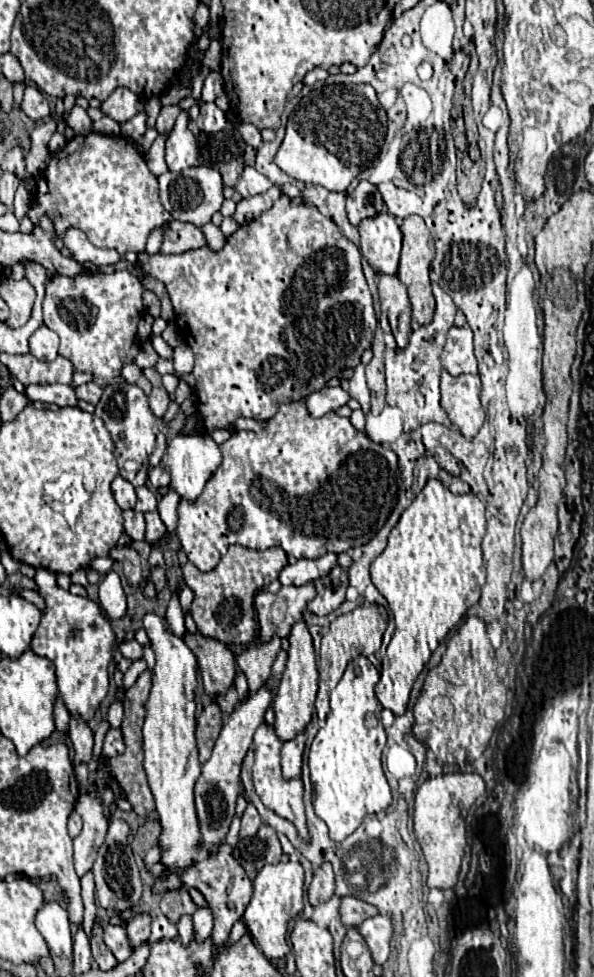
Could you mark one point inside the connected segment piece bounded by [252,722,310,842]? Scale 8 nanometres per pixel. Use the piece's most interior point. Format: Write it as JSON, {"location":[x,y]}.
{"location":[286,797]}

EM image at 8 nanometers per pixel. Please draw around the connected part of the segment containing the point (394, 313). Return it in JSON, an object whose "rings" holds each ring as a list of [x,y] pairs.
{"rings":[[[378,274],[378,294],[382,310],[388,314],[392,334],[396,338],[398,348],[406,348],[410,336],[410,300],[406,294],[406,286],[388,274]]]}

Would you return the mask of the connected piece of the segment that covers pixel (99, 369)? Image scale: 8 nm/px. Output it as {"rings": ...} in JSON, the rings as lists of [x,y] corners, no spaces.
{"rings":[[[128,270],[112,272],[112,274],[82,274],[78,278],[66,276],[52,276],[46,286],[44,298],[44,324],[60,336],[60,354],[74,364],[76,372],[90,372],[94,382],[100,386],[120,382],[120,368],[132,362],[138,354],[138,340],[136,340],[136,324],[142,316],[142,284],[140,280],[130,274]]]}

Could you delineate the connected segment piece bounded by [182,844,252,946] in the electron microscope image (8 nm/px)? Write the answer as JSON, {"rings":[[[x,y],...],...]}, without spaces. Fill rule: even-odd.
{"rings":[[[222,844],[214,856],[208,856],[208,858],[196,862],[194,866],[186,868],[182,874],[182,882],[188,888],[200,890],[202,896],[206,898],[206,902],[210,904],[210,910],[214,912],[214,928],[212,928],[210,938],[212,938],[214,946],[222,946],[230,934],[232,924],[242,918],[242,912],[252,896],[252,882],[246,876],[244,868],[238,864],[238,860],[234,860],[232,846]]]}

